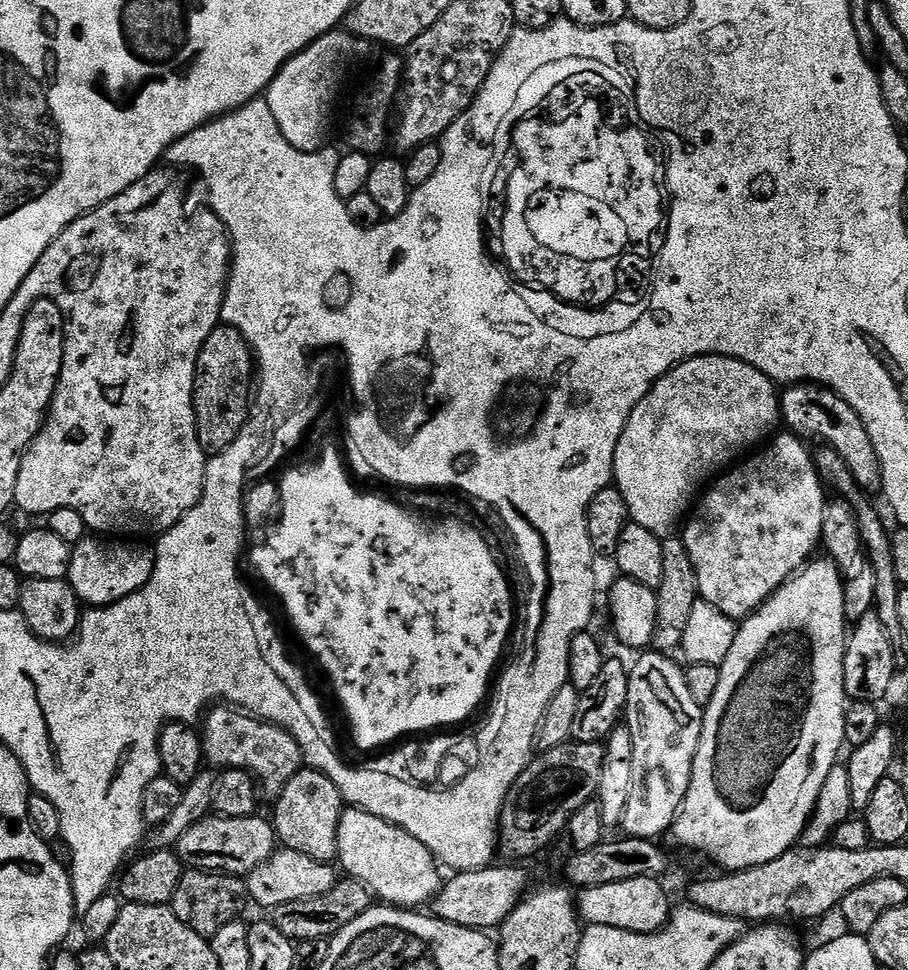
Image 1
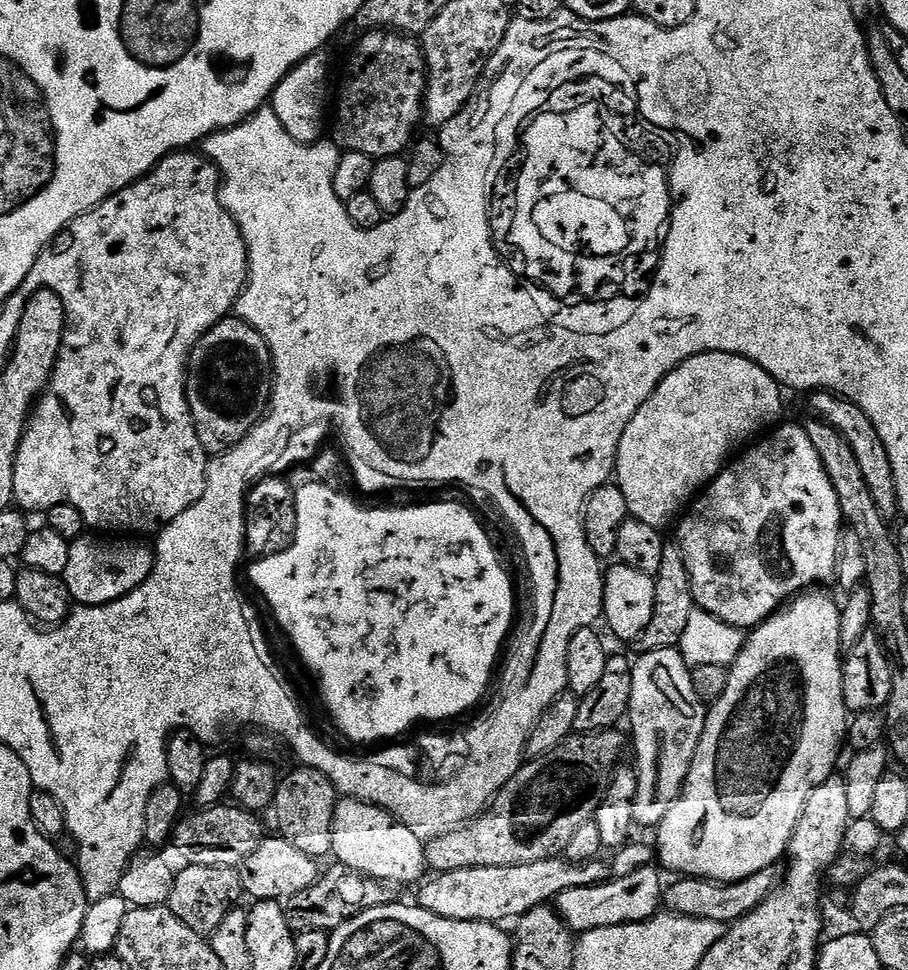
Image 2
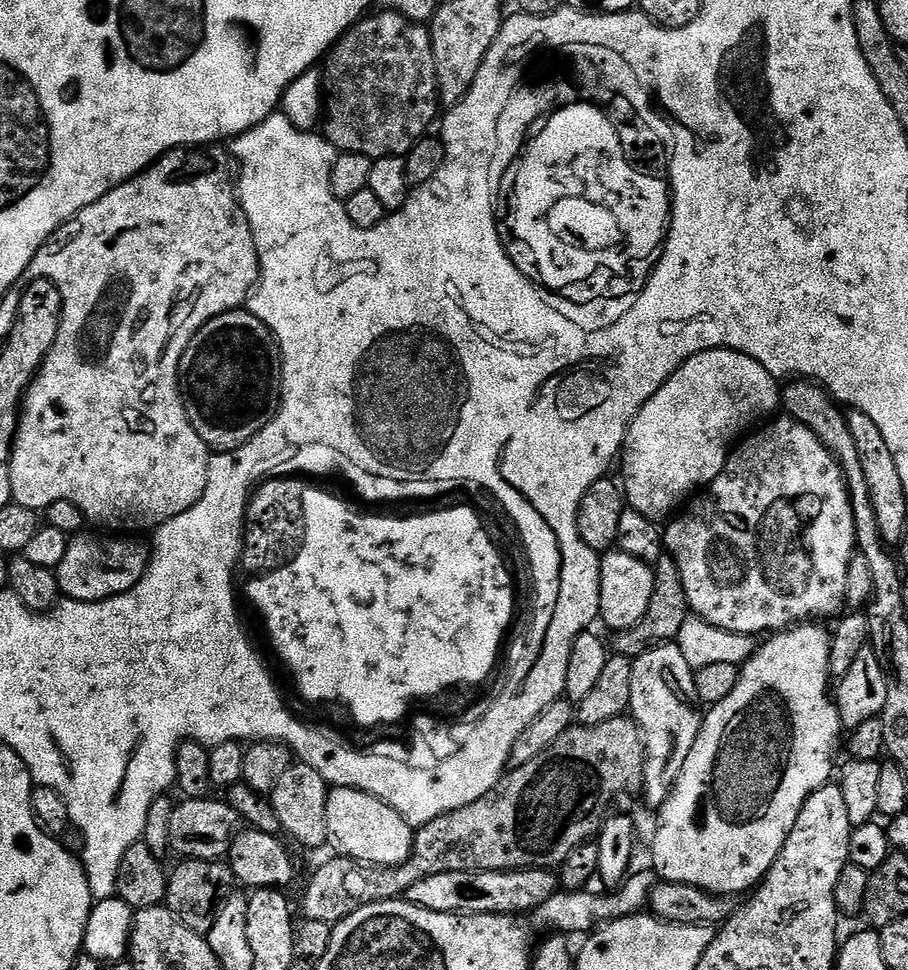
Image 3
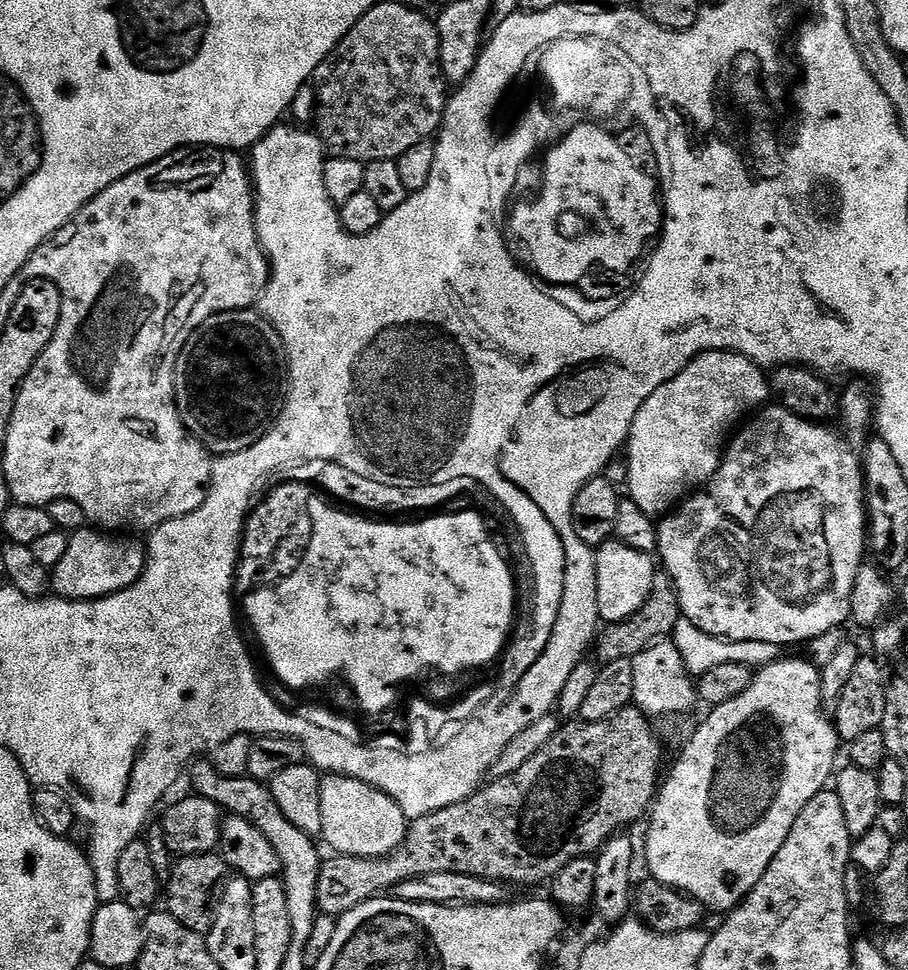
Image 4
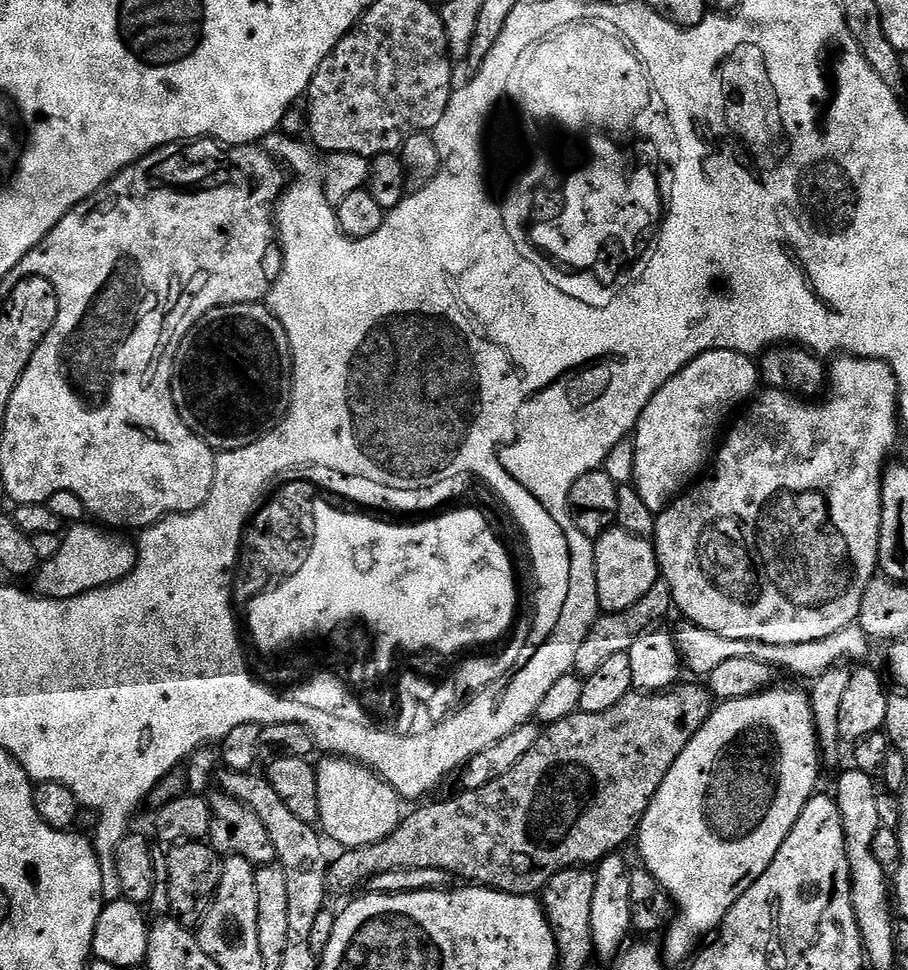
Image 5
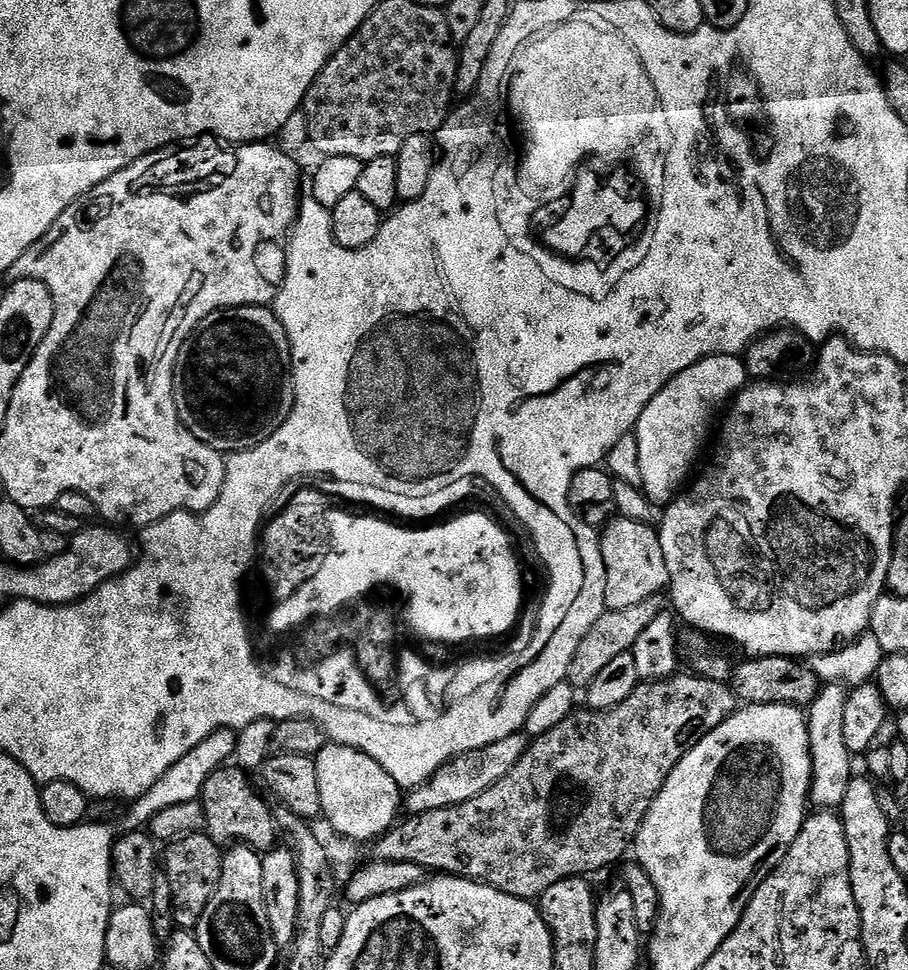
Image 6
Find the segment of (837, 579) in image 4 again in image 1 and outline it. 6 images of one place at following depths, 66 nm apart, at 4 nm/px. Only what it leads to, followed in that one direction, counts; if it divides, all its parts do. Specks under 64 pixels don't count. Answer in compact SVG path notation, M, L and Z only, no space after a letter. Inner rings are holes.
M795 434L783 435L784 436L773 435L763 447L753 451L751 455L749 455L753 455L749 460L741 459L735 466L729 467L727 471L725 471L723 475L721 475L719 479L699 497L698 503L694 508L694 516L696 512L697 520L689 519L687 523L683 525L683 528L685 528L684 533L682 533L682 539L686 546L686 550L690 554L690 562L694 566L696 591L699 599L706 601L710 606L714 606L722 614L726 614L729 620L740 622L751 616L752 613L758 611L759 608L776 593L777 589L781 588L787 580L792 576L795 576L805 564L809 563L809 561L817 555L818 549L822 544L822 537L824 534L824 513L826 511L826 499L824 500L824 492L826 493L825 485L822 483L820 475L816 472L816 461L813 453L810 451L810 448L808 452L807 446L804 445L807 443Z

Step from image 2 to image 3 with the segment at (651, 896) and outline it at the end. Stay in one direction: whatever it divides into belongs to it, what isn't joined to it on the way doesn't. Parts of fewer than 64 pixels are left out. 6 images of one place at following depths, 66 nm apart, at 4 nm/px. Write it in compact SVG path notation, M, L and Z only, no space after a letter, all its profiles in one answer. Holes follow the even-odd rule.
M633 871L628 879L615 891L608 890L599 896L593 890L558 890L542 906L538 906L534 913L536 924L540 928L552 928L553 933L569 934L568 932L591 933L609 920L617 920L623 916L634 916L643 913L648 908L648 899L658 883L655 871Z

